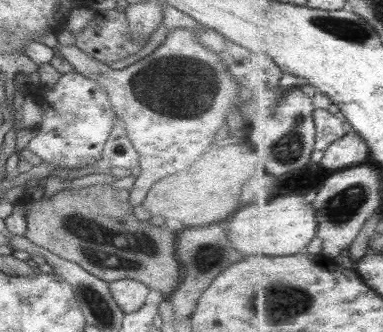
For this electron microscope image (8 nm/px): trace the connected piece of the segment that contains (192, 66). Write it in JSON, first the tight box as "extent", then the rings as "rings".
{"extent":[55,28,240,207],"rings":[[[174,28],[165,35],[163,44],[160,44],[151,54],[120,70],[110,69],[108,64],[91,58],[74,44],[55,46],[64,61],[69,62],[74,68],[74,72],[100,84],[116,118],[123,124],[127,138],[135,152],[138,152],[140,174],[133,182],[133,190],[129,190],[128,198],[131,207],[142,202],[149,188],[160,178],[183,172],[212,147],[215,132],[226,124],[228,112],[238,104],[240,86],[232,79],[225,64],[221,64],[221,60],[215,54],[211,54],[211,50],[201,48],[201,45],[197,44],[196,36],[191,29]]]}

